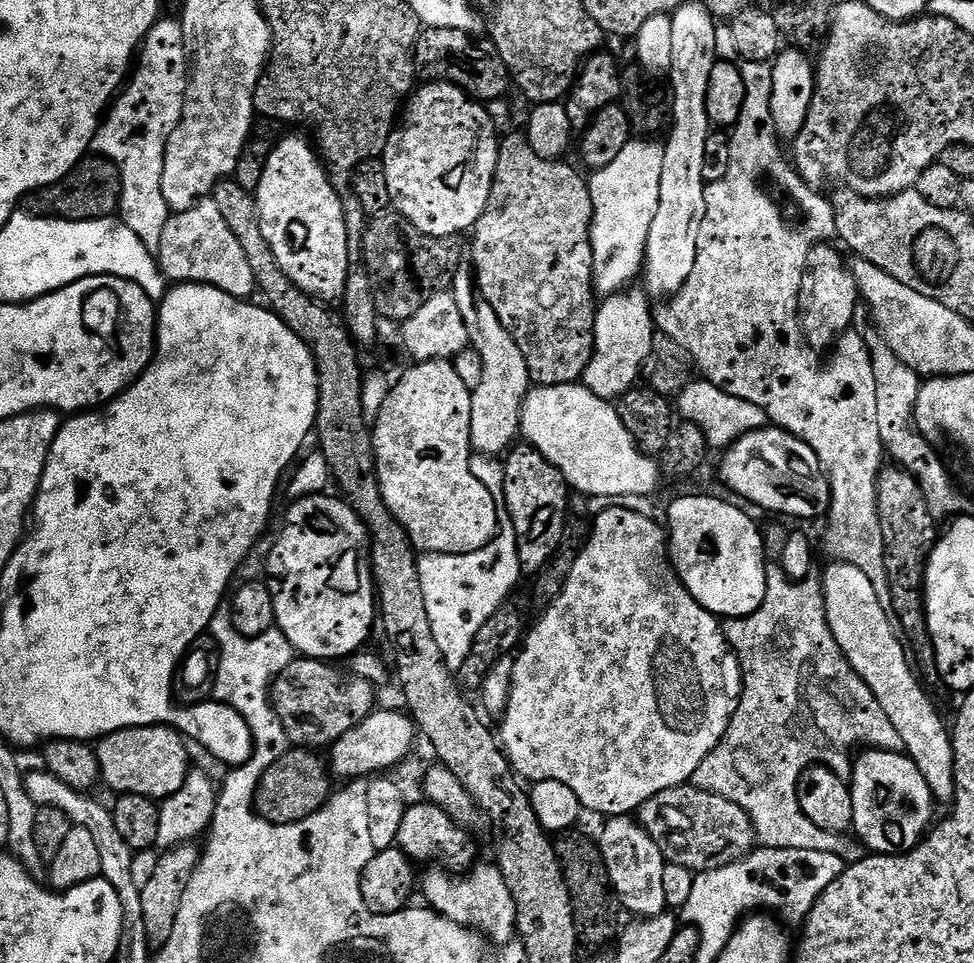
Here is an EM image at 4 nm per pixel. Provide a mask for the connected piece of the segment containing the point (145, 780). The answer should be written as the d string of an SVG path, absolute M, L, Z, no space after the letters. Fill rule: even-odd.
M151 724L145 728L123 728L120 732L112 732L95 745L94 751L100 763L101 781L105 785L108 783L113 793L129 792L163 802L178 794L186 782L190 771L187 747L185 737L177 729Z

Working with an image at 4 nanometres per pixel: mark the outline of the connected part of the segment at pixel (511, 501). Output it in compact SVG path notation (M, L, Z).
M531 446L513 447L503 461L504 466L504 501L508 507L508 519L516 531L516 545L521 569L525 573L540 572L548 559L558 550L564 541L564 522L570 515L570 489L564 481L564 475L551 462Z

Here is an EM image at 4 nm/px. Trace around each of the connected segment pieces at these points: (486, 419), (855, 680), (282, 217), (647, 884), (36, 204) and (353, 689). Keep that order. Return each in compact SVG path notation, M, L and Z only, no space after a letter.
M461 263L452 279L452 297L462 310L471 347L482 354L482 383L471 389L470 434L472 447L481 456L499 457L513 447L512 439L520 432L520 415L524 400L530 391L530 377L526 358L494 312L494 306L478 295L476 273L471 263Z
M769 567L766 598L759 610L749 616L723 621L727 647L731 651L733 648L740 659L744 693L735 703L726 734L704 759L702 766L698 766L691 783L742 806L750 814L763 847L826 850L830 854L838 854L848 864L856 864L866 855L866 849L859 839L848 834L827 832L806 818L799 802L800 776L812 765L824 765L836 775L852 772L852 747L863 740L868 743L865 745L880 750L900 750L904 748L904 743L886 710L882 710L878 698L874 698L870 686L866 686L864 679L844 657L844 651L838 646L828 625L824 589L819 583L812 583L811 579L793 582L783 568Z
M300 136L277 139L254 195L262 238L270 242L286 278L314 300L343 301L349 265L344 207L313 141Z
M611 817L605 824L604 830L598 835L598 843L610 873L612 888L619 896L623 909L642 918L659 916L667 909L663 871L668 861L664 852L635 817Z
M92 154L75 164L58 182L28 193L22 208L29 216L45 216L47 220L106 220L117 215L121 191L120 167Z
M293 658L290 666L282 670L272 681L272 705L286 730L289 741L296 746L307 746L312 750L331 746L346 730L354 730L377 707L376 693L378 688L366 678L356 677L352 672L341 671L339 667L323 660L310 660L307 658Z

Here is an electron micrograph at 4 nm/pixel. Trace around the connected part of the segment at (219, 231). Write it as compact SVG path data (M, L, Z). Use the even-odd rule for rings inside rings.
M211 198L200 200L185 212L169 215L162 230L158 263L165 277L176 284L209 284L239 300L248 300L251 292L257 291L250 261Z

